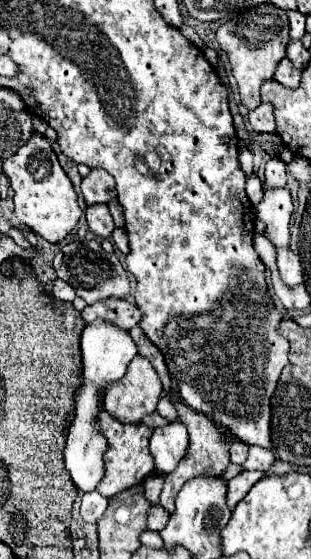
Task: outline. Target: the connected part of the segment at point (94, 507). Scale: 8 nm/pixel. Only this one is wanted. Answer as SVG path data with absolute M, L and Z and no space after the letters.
M89 492L89 496L83 496L81 500L81 518L85 522L97 522L97 518L105 512L107 498L99 492Z

